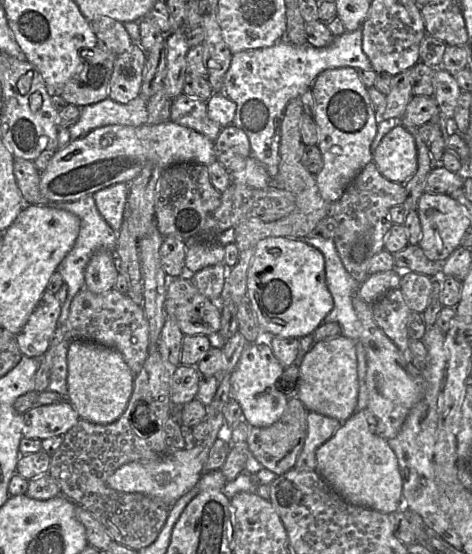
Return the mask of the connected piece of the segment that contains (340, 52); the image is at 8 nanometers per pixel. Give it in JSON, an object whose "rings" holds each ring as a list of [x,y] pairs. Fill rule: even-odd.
{"rings":[[[362,27],[334,37],[327,47],[317,48],[309,43],[295,46],[281,40],[269,47],[248,49],[232,55],[223,81],[223,93],[236,104],[232,125],[246,133],[251,155],[265,166],[272,179],[278,174],[281,122],[288,103],[309,89],[321,72],[339,67],[372,70],[370,60],[363,51]]]}

